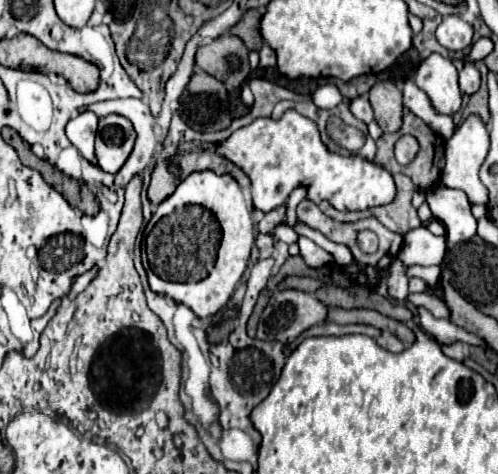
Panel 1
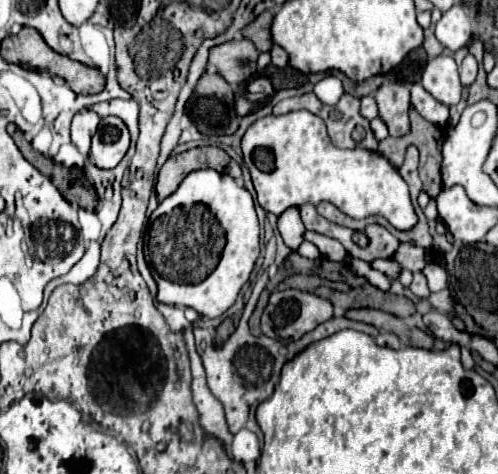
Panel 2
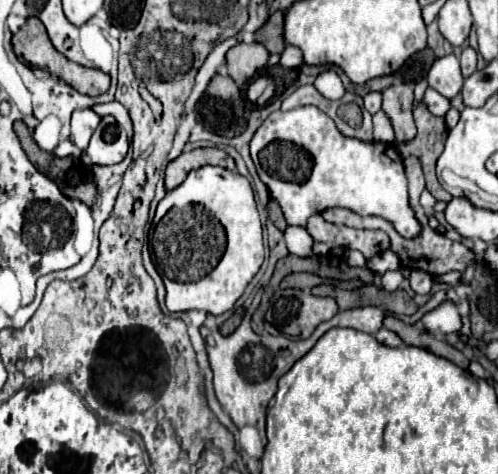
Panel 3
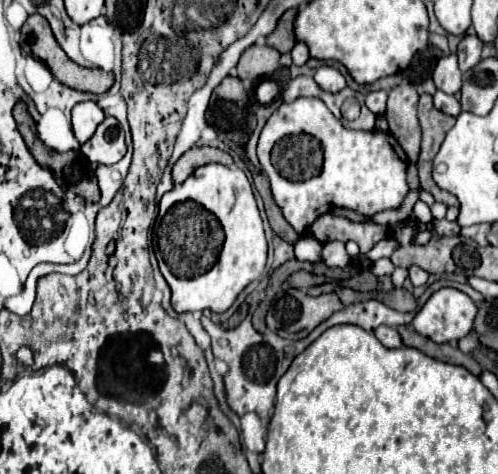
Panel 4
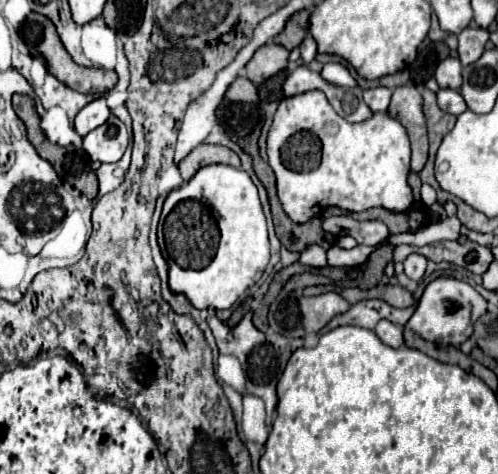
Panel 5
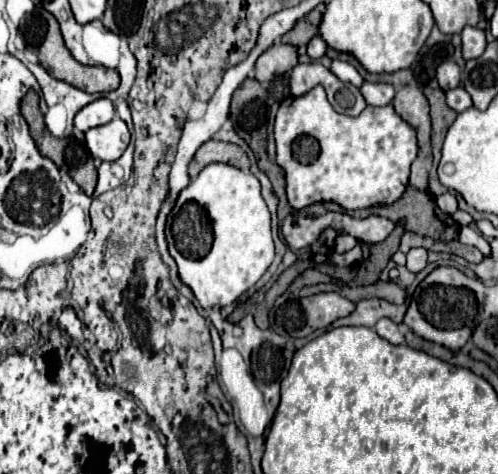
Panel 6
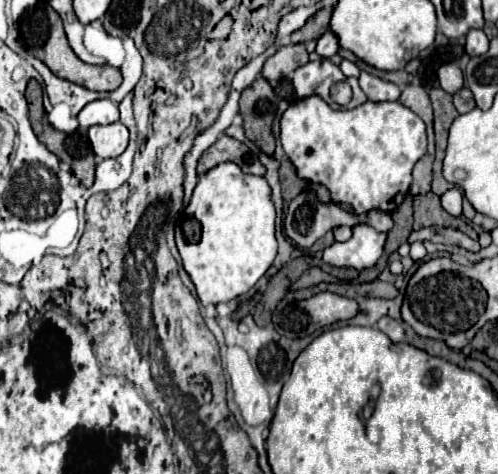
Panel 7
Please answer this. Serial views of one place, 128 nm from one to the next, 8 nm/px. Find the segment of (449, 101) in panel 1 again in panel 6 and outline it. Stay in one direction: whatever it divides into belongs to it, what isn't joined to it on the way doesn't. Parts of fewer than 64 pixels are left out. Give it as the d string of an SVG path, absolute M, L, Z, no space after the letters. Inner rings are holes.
M446 60L436 68L436 80L442 90L450 90L460 86L460 68L456 62Z

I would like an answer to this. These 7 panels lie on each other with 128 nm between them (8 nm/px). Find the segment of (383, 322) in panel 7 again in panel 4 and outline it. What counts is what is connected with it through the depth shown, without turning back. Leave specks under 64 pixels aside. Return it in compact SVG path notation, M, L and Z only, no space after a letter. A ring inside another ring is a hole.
M380 326L380 328L374 330L374 336L376 336L386 348L400 348L400 346L402 346L402 340L400 340L400 334L396 332L396 328Z

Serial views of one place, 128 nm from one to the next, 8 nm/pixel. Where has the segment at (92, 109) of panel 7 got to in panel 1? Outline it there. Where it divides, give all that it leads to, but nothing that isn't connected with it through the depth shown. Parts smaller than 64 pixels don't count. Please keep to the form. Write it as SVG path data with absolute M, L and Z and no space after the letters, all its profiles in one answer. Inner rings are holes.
M82 112L78 118L70 120L66 126L68 140L78 148L78 152L92 164L96 164L94 156L94 138L96 138L98 116L94 112Z

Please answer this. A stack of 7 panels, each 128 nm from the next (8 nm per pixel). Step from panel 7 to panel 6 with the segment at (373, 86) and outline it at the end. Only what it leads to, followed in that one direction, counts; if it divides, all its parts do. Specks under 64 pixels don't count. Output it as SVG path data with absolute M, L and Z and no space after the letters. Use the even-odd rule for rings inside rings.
M364 82L362 84L362 96L370 106L388 106L394 98L394 88L390 84L372 84Z

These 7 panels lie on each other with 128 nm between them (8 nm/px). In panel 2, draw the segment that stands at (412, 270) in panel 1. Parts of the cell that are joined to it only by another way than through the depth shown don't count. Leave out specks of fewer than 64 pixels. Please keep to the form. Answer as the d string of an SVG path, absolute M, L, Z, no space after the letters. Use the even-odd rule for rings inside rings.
M376 260L376 262L372 262L372 266L376 270L380 270L380 272L384 272L392 280L396 280L400 276L400 272L402 272L402 268L400 268L400 264L396 260ZM434 262L426 264L426 268L422 270L422 274L424 274L426 280L428 280L428 288L430 288L430 292L440 292L440 290L446 288L448 276L446 276L444 268L440 268L438 264L434 264Z

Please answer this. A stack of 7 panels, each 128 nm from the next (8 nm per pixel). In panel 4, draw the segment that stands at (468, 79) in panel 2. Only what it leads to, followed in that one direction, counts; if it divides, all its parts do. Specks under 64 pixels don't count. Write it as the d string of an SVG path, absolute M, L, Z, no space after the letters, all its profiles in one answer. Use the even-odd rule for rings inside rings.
M476 36L462 38L462 42L458 44L458 60L460 60L462 72L474 68L480 62L480 50L482 50L482 44L480 40L476 40Z

